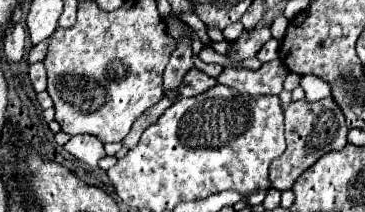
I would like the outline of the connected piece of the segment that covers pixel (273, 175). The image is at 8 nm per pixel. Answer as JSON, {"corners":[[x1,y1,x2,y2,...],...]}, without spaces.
{"corners":[[325,97,317,103,309,103,307,99,293,101,285,109,285,139,287,139,285,153,277,161,273,161,269,169,269,181,279,191,291,189,295,179,305,169,309,169,319,157,323,157,329,151,343,149,347,145,347,125,343,111,339,109,339,105,335,105,333,97]]}

